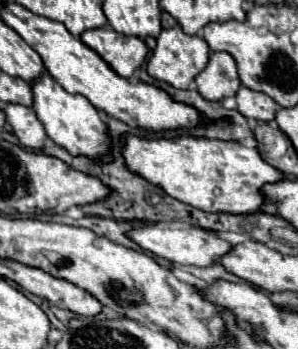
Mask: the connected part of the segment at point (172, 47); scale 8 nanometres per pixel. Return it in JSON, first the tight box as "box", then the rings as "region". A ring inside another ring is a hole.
{"box":[147,27,209,89],"region":[[[171,27],[163,29],[161,35],[157,37],[157,47],[153,49],[153,55],[147,63],[147,73],[157,81],[173,85],[175,89],[187,89],[189,83],[195,79],[195,75],[205,69],[207,61],[209,61],[209,45],[201,37],[187,35],[181,27]]]}

